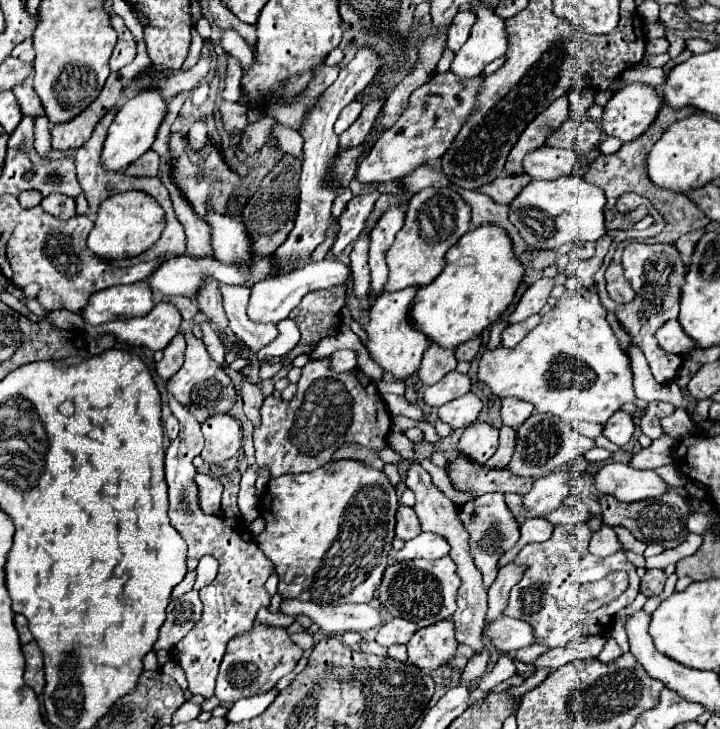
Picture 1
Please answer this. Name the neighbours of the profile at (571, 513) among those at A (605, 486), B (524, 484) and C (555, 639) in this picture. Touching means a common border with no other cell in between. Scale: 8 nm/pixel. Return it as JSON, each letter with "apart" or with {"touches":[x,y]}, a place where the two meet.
{"A":"apart","B":"apart","C":{"touches":[571,524]}}

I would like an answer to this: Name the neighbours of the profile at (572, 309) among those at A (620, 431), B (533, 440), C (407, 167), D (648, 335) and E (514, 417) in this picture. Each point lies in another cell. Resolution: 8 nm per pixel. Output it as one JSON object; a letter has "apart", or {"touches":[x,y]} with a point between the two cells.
{"A":{"touches":[611,415]},"B":{"touches":[554,415]},"C":"apart","D":{"touches":[600,301]},"E":{"touches":[521,399]}}

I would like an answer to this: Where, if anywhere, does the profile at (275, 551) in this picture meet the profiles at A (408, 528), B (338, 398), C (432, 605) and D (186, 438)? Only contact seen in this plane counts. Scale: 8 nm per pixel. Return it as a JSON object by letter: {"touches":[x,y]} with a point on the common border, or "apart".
{"A":{"touches":[395,520]},"B":{"touches":[302,472]},"C":{"touches":[380,580]},"D":{"touches":[264,553]}}

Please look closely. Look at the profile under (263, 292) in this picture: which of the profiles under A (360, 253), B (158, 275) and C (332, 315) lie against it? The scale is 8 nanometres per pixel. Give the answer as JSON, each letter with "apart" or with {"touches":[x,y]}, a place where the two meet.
{"A":{"touches":[352,274]},"B":{"touches":[261,279]},"C":{"touches":[315,290]}}

